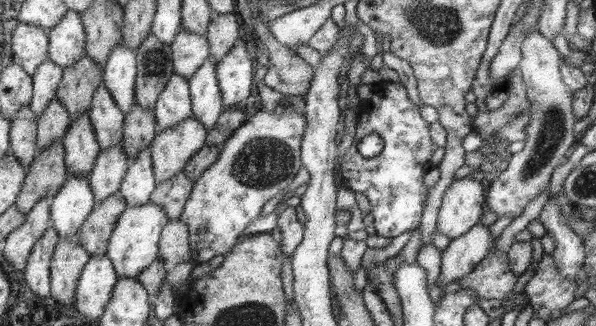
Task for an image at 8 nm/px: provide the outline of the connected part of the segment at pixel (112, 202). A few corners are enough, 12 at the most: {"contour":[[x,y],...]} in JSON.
{"contour":[[119,192],[97,203],[78,245],[105,256],[115,224],[127,206]]}

